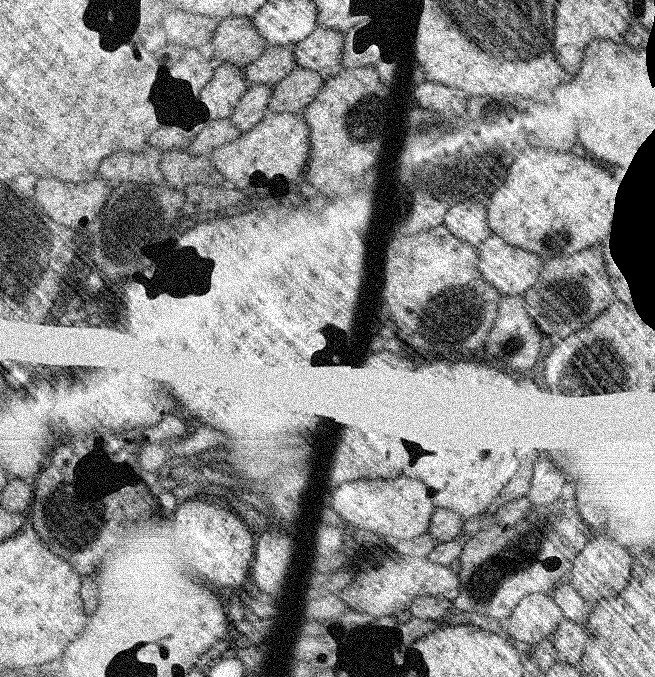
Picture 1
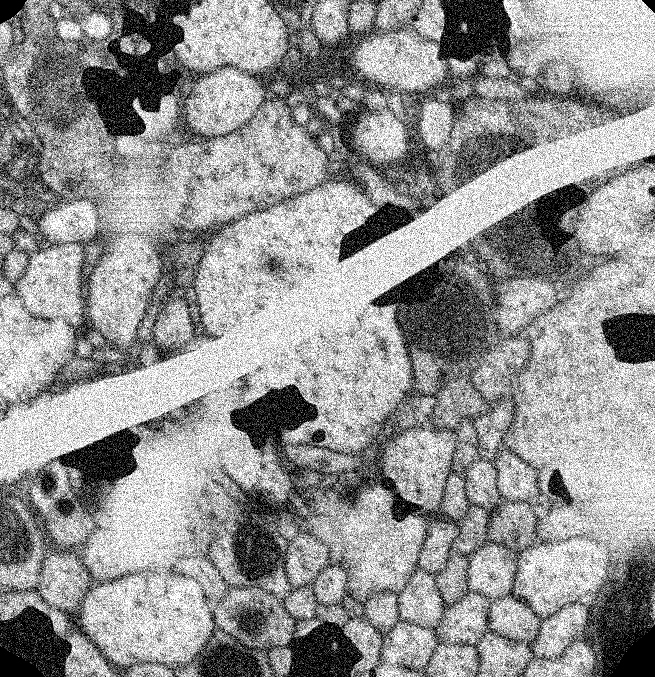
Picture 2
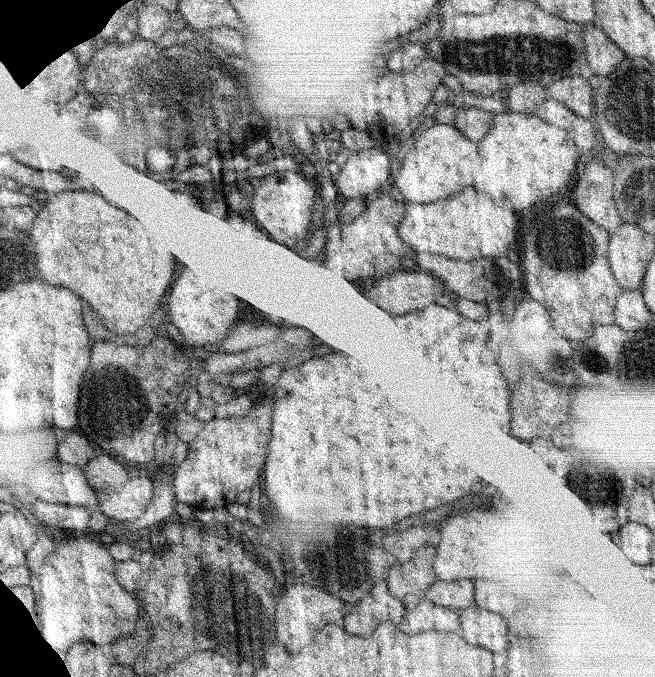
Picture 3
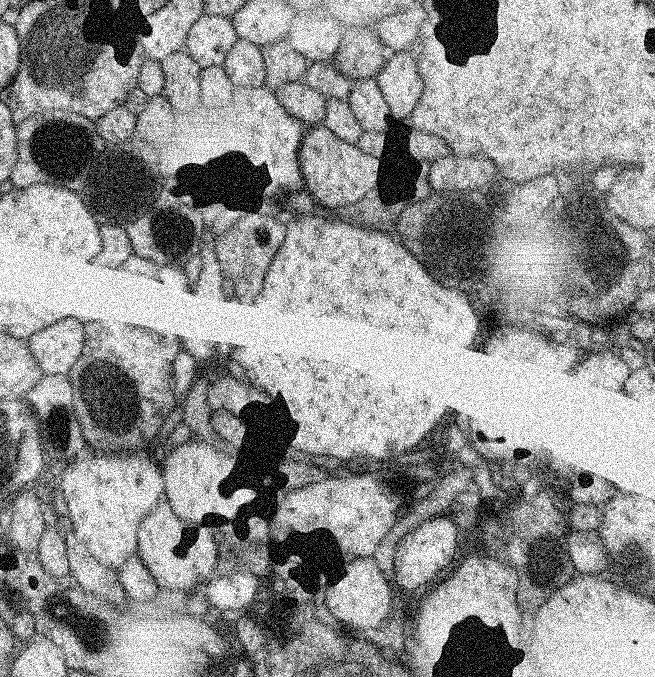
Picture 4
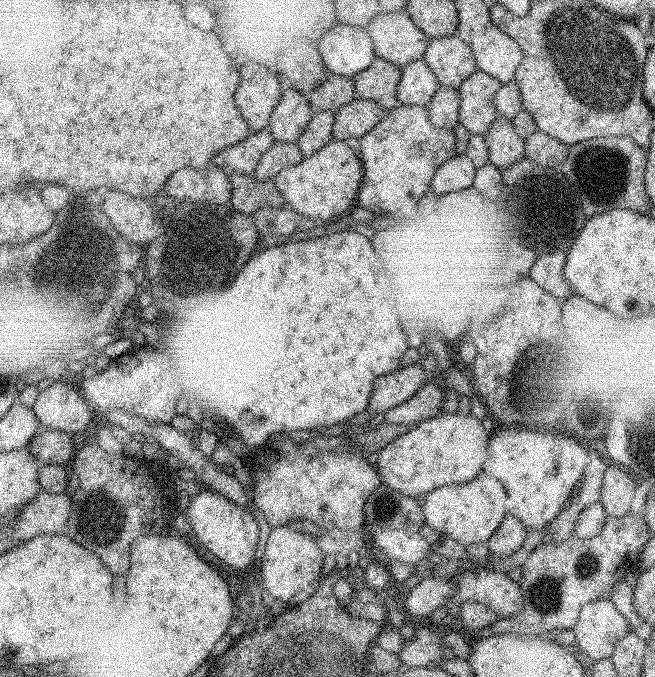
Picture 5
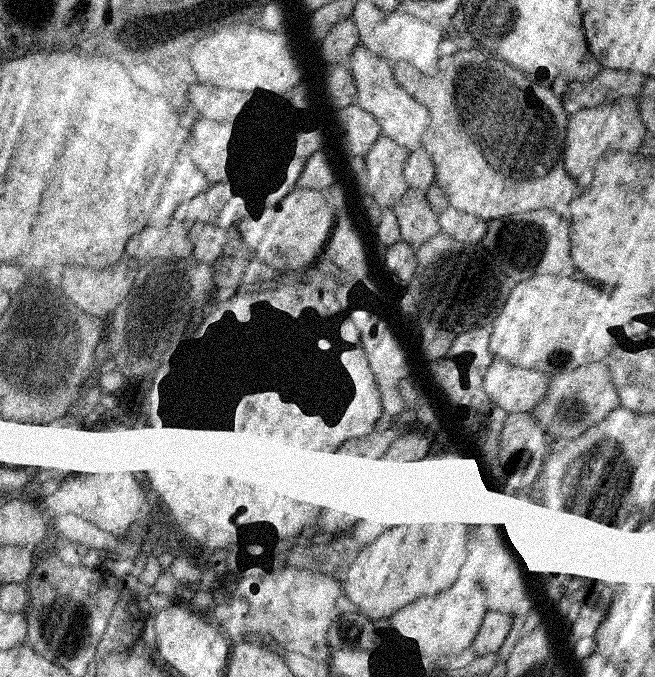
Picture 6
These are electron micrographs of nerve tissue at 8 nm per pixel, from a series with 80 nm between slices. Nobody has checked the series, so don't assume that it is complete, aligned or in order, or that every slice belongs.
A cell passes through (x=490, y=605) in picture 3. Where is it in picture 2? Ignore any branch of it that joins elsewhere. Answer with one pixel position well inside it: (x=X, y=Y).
(x=454, y=503)

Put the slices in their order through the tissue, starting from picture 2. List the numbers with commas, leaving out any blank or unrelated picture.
2, 4, 5, 6, 1, 3

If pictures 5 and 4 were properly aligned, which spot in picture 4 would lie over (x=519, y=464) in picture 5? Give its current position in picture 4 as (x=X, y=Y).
(x=128, y=488)

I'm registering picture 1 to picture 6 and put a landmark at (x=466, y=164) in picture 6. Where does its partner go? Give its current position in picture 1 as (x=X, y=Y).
(x=447, y=43)

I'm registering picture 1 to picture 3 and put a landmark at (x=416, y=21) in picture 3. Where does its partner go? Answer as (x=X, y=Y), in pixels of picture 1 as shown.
(x=470, y=628)

